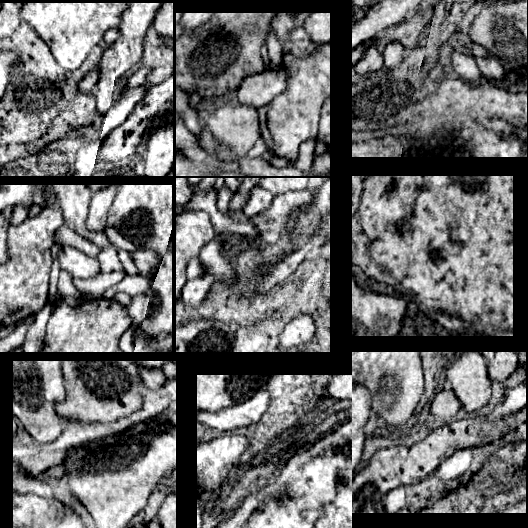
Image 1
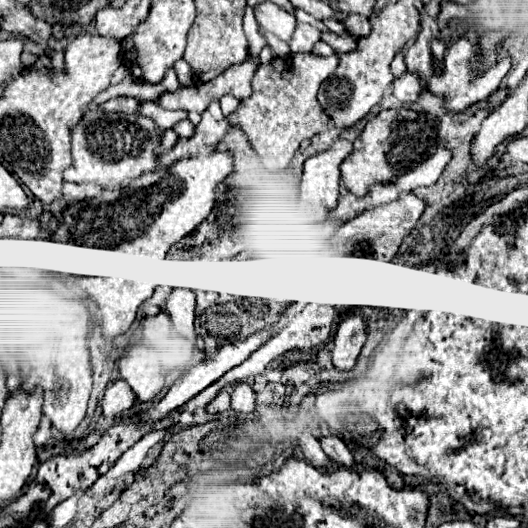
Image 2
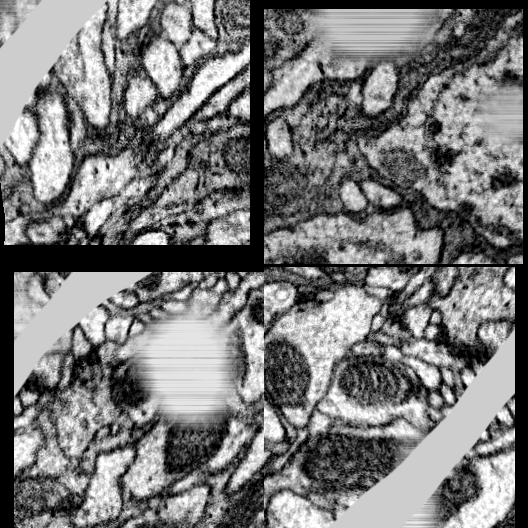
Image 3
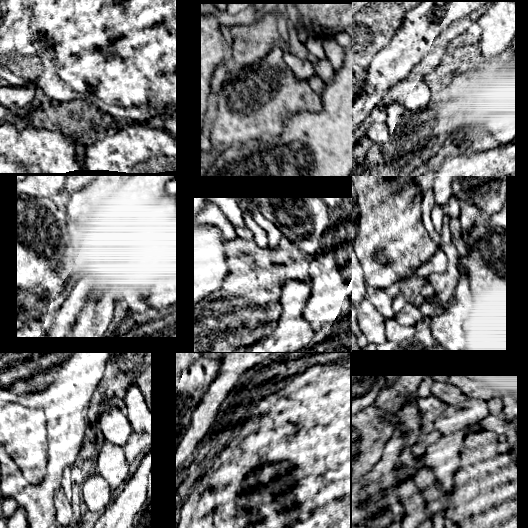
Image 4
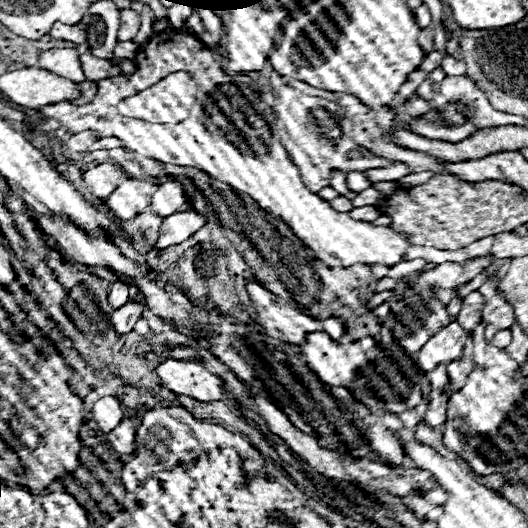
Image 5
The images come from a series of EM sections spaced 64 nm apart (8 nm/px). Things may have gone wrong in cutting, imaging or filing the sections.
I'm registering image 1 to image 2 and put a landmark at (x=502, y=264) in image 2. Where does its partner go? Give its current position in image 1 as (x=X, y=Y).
(x=332, y=498)

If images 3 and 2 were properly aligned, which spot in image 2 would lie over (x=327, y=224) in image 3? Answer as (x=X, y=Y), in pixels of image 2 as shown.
(x=295, y=482)

